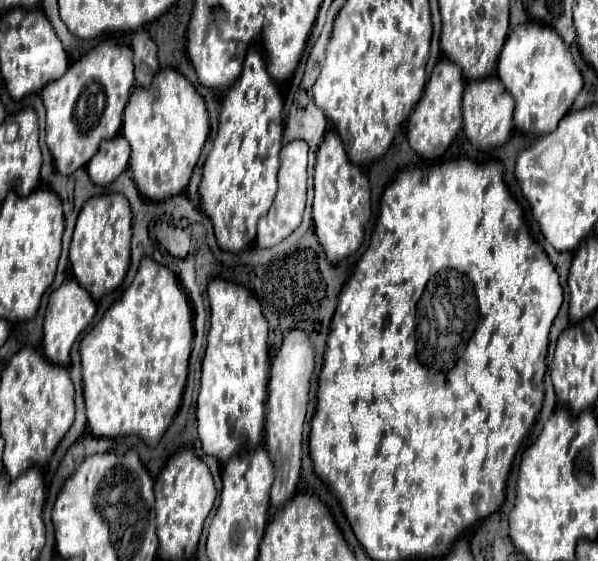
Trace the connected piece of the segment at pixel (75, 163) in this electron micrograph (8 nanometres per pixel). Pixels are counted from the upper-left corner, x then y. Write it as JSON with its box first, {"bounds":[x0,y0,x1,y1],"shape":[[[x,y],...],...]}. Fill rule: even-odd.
{"bounds":[41,40,135,174],"shape":[[[103,40],[95,50],[69,66],[69,70],[41,90],[47,110],[47,146],[53,154],[59,174],[73,174],[85,166],[97,152],[101,140],[117,136],[123,122],[123,110],[135,86],[133,52],[125,44]],[[89,86],[101,86],[91,90]]]}

